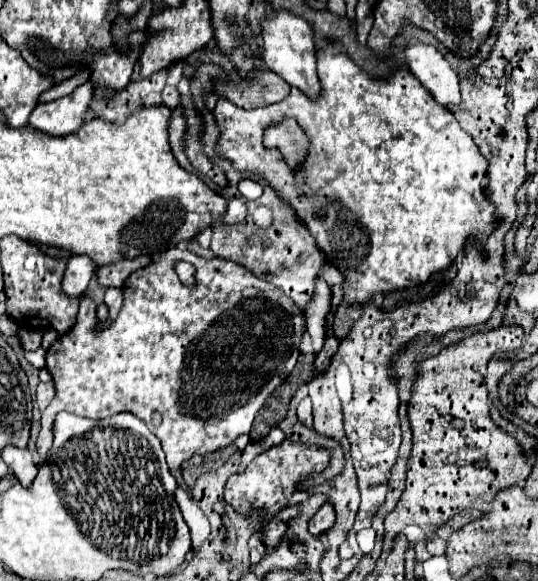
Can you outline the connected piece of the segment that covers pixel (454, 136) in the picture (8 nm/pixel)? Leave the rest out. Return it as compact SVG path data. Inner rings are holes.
M316 40L316 46L318 46L318 78L320 78L320 84L322 84L322 94L318 100L308 100L300 90L292 88L288 98L284 98L282 102L274 104L274 106L264 106L264 108L256 108L256 110L244 110L244 108L238 108L234 106L232 102L228 100L218 100L216 108L214 108L214 114L218 118L218 124L220 124L220 130L222 130L222 136L218 140L218 152L222 156L226 156L228 160L234 162L236 168L240 170L250 170L250 172L256 172L260 176L264 176L270 186L280 194L282 200L286 200L296 216L310 228L310 232L314 234L316 238L316 244L318 248L328 256L328 260L338 268L342 270L342 276L344 276L344 300L348 304L364 304L366 300L372 300L376 294L388 294L388 292L394 292L394 290L408 290L408 288L416 288L418 284L422 282L428 282L428 278L440 270L446 270L454 264L458 252L466 250L468 246L486 246L486 240L488 236L496 230L498 226L498 216L496 216L496 210L494 206L490 206L490 200L486 198L484 194L484 186L482 182L486 180L486 170L488 170L488 160L482 156L482 152L478 150L478 146L474 144L474 140L458 126L456 118L452 116L450 110L442 108L434 98L430 98L428 90L416 80L416 76L408 70L394 70L392 76L388 80L374 80L370 78L368 74L364 74L348 56L336 52L336 42L328 42L328 40ZM284 116L292 116L298 120L298 124L306 130L308 138L310 138L310 152L308 152L308 158L306 158L306 164L304 168L294 176L292 170L286 166L284 158L280 156L278 150L270 150L270 148L264 148L262 146L262 132L266 126L272 126L276 122L280 122Z

